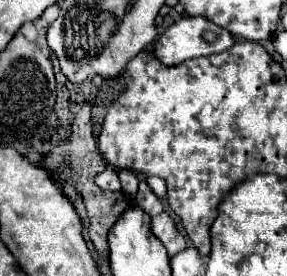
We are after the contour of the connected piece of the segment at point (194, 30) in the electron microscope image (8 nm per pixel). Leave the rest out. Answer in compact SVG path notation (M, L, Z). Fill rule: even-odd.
M185 17L157 39L155 57L163 65L179 65L187 59L223 53L233 47L233 43L233 35L209 19Z

